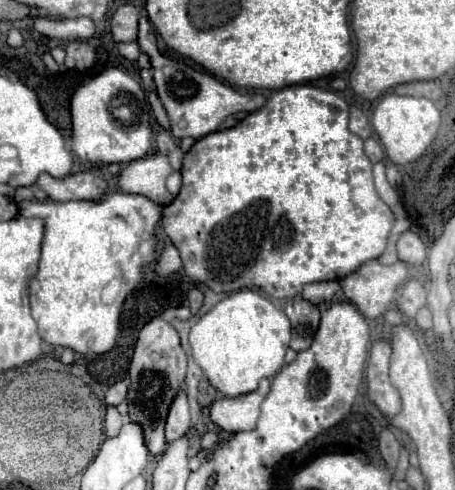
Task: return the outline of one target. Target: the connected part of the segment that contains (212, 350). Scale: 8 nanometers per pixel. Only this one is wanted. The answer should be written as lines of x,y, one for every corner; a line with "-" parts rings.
241,289
221,299
203,317
199,317
199,321
191,327
189,333
189,343
193,349
195,363
205,371
209,383
225,397
239,397
245,393
253,393
259,385
259,379
263,377
271,379
275,373
279,373
279,369
285,363
285,351
289,347
289,339
291,339
291,323
285,311
275,307
267,297
263,297
253,289

